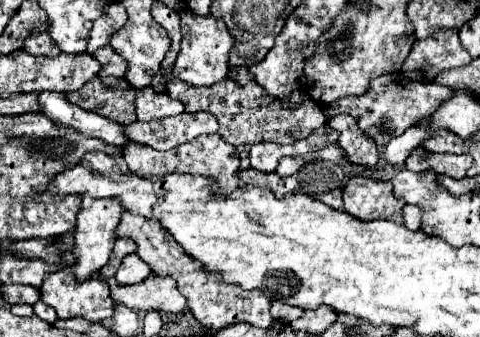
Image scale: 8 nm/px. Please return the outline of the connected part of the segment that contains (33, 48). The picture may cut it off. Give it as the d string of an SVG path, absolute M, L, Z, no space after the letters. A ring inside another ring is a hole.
M49 31L29 35L29 39L25 41L23 49L33 53L33 55L57 55L59 53L59 47L53 45L53 41L49 39Z

